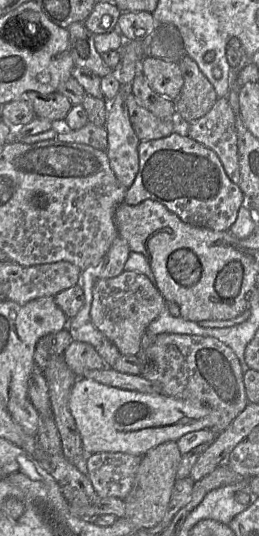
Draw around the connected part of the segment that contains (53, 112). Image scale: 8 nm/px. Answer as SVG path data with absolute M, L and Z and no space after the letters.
M28 91L24 98L30 102L37 117L50 121L65 120L73 106L70 100L58 91L48 94Z

